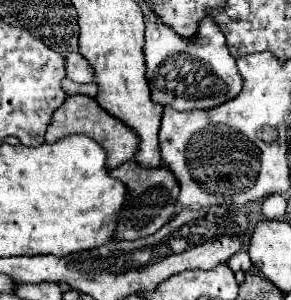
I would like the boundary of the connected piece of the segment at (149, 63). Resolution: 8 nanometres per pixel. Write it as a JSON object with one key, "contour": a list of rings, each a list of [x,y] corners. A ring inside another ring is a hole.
{"contour":[[[205,16],[199,22],[193,40],[185,40],[163,22],[147,22],[143,54],[151,100],[155,104],[171,106],[181,112],[195,108],[213,108],[235,98],[241,90],[241,76],[237,72],[235,58],[229,54],[225,36],[211,20],[211,16]]]}

